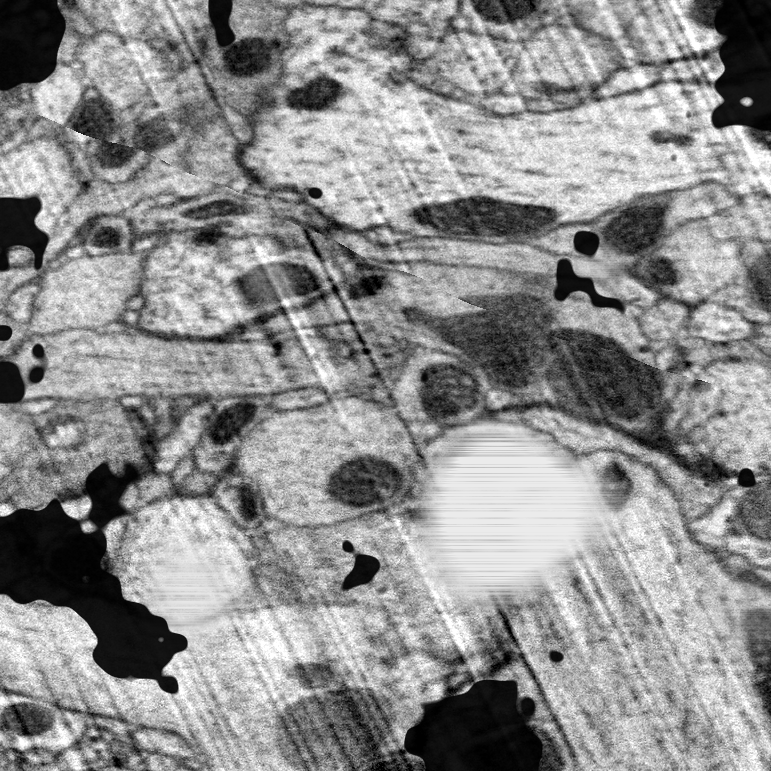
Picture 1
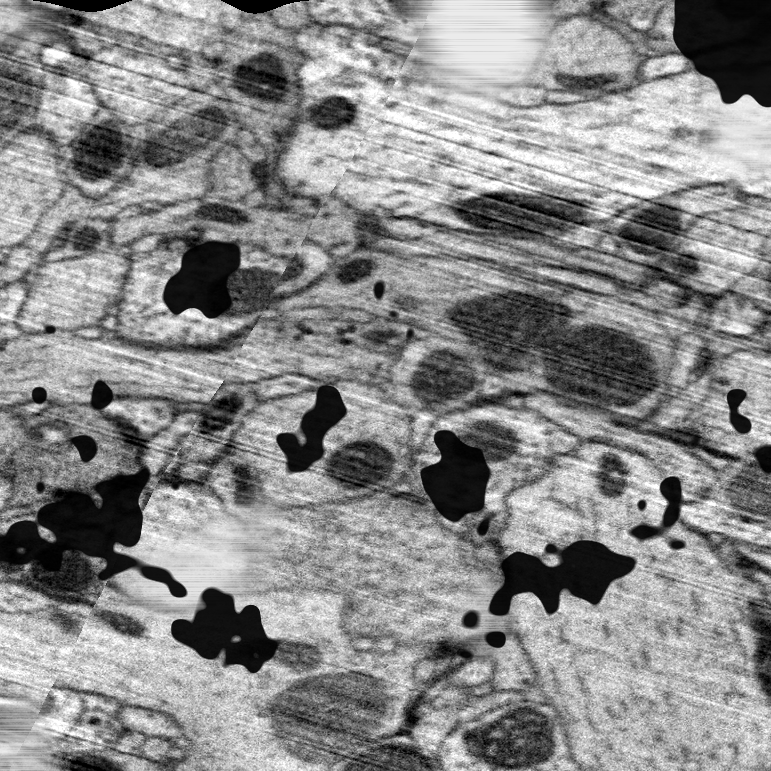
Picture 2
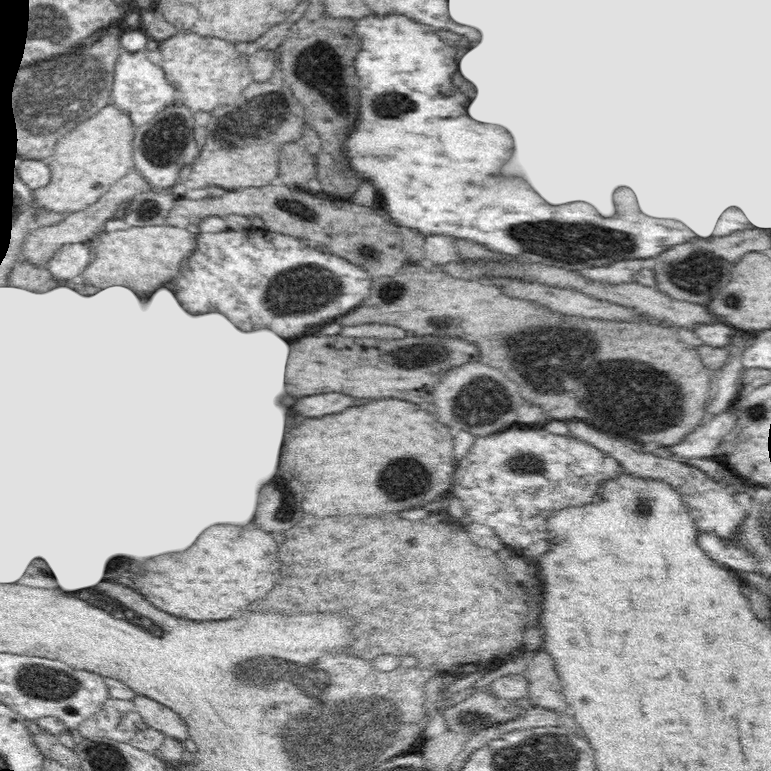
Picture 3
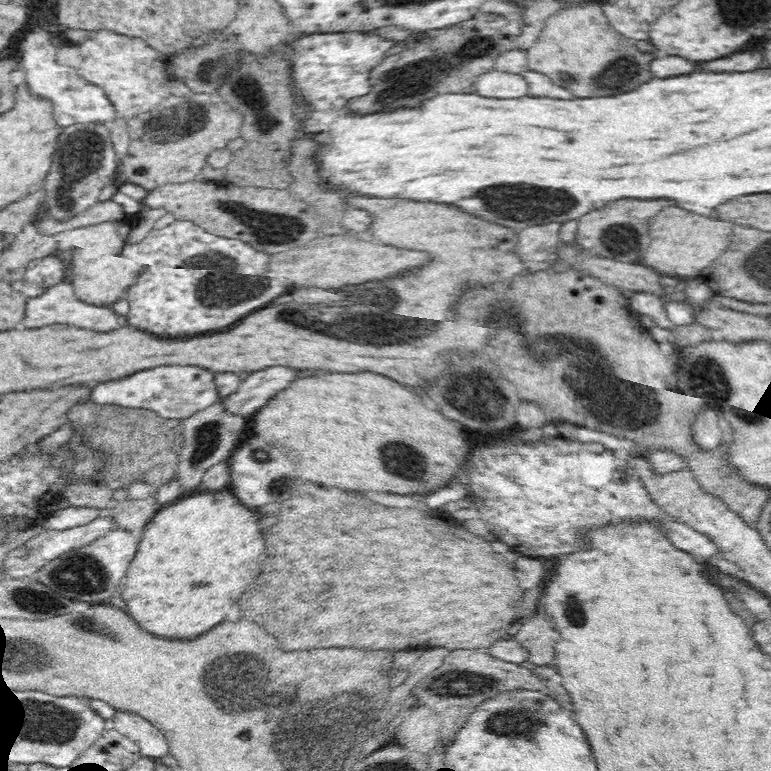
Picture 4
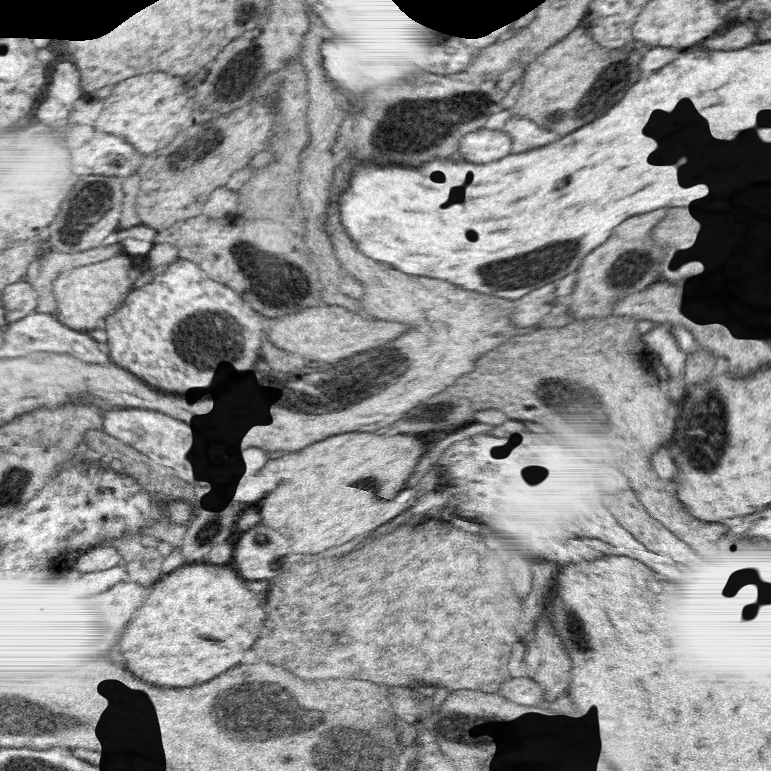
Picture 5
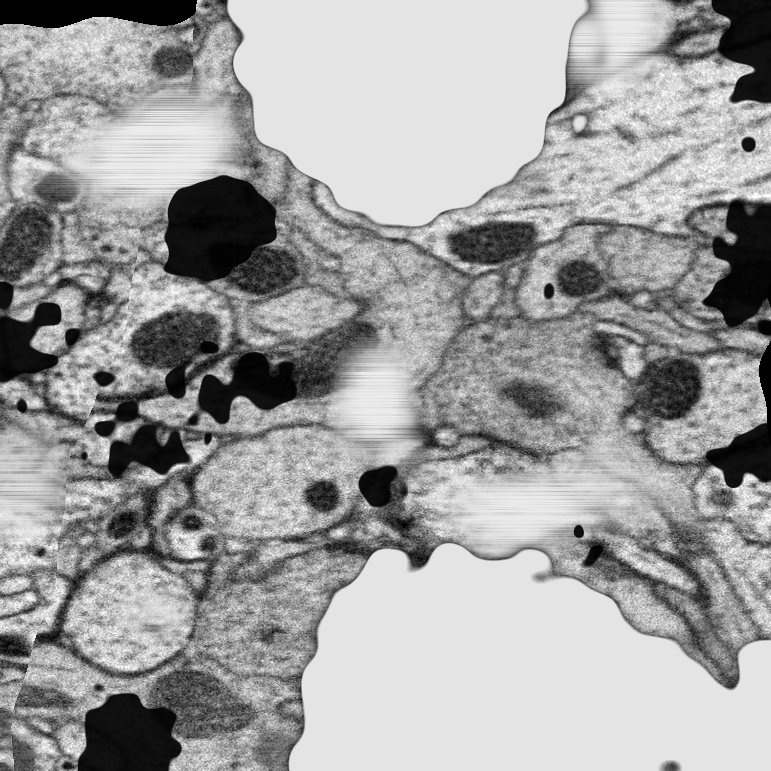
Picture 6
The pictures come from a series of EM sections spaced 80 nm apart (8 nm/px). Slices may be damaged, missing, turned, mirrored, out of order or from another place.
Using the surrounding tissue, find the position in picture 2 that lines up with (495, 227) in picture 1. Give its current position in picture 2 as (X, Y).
(515, 222)

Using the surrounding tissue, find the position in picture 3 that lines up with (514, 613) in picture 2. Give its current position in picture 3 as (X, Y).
(543, 636)

